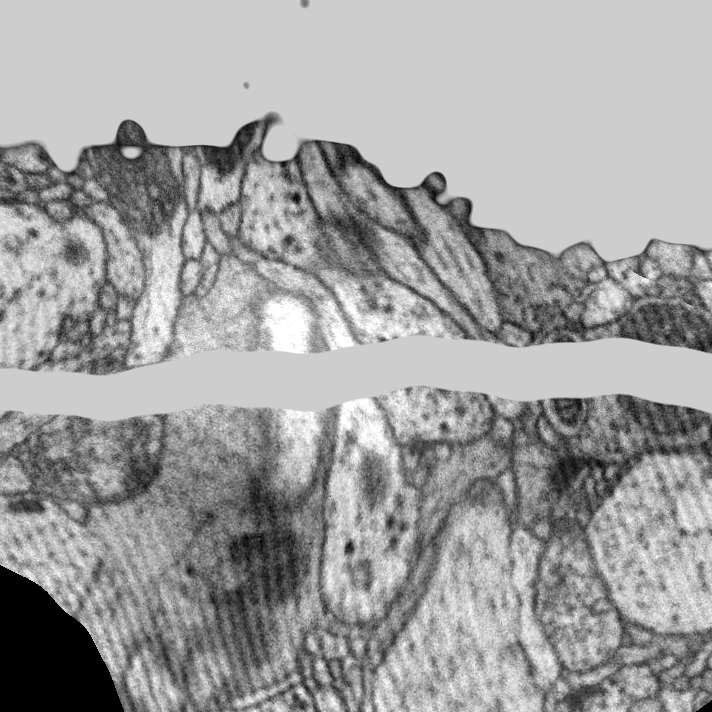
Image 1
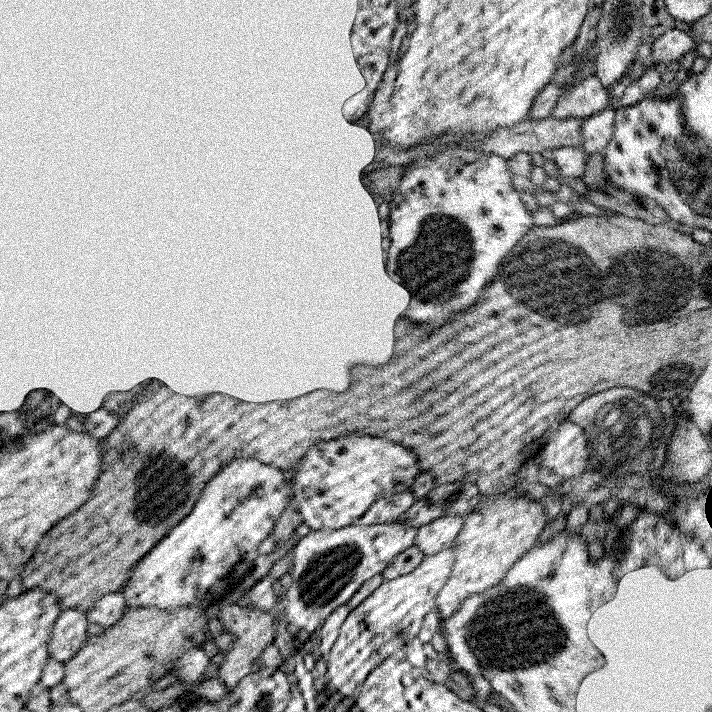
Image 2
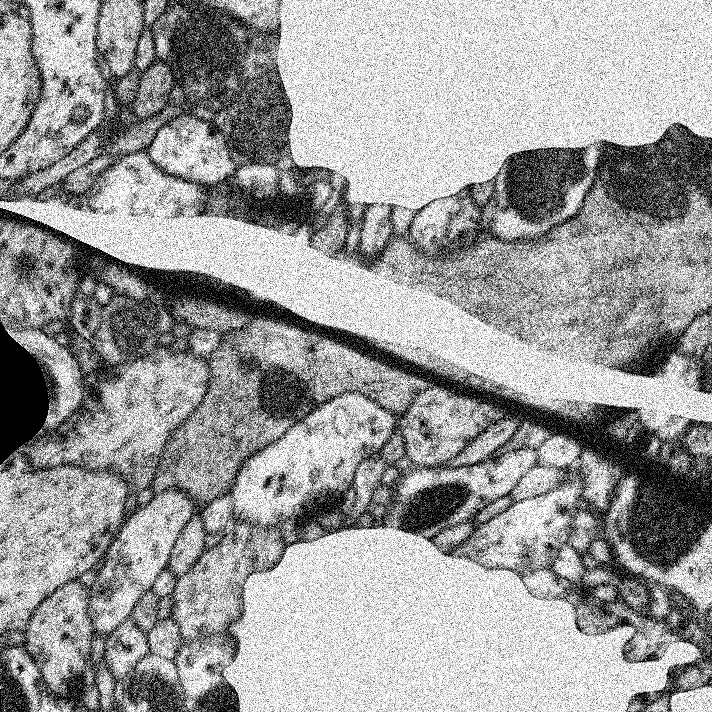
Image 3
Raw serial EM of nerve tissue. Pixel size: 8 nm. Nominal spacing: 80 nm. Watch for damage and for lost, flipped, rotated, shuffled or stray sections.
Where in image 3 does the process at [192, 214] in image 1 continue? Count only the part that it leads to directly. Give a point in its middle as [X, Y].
[563, 448]

